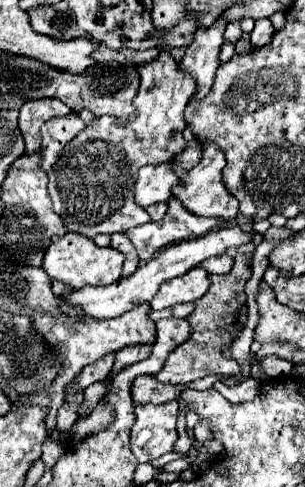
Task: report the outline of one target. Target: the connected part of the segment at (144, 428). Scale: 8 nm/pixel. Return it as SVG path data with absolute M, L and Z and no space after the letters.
M179 402L167 404L137 404L135 424L131 428L131 452L137 462L151 462L173 450L177 440L177 412Z

